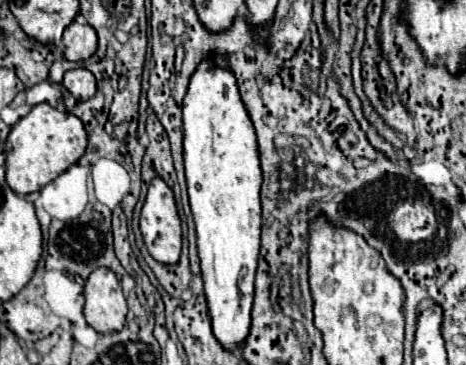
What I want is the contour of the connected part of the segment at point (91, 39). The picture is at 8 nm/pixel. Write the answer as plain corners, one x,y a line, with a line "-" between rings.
73,21
63,33
59,49
69,61
85,61
97,51
97,33
91,25

